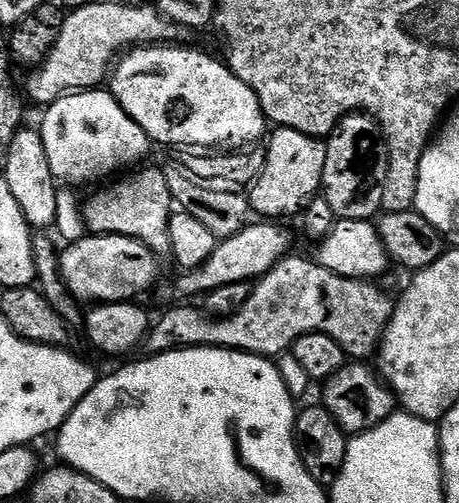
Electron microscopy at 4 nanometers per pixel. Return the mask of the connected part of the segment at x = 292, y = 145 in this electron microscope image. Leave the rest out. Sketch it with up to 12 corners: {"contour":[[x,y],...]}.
{"contour":[[272,129],[251,214],[302,215],[322,191],[327,143]]}

